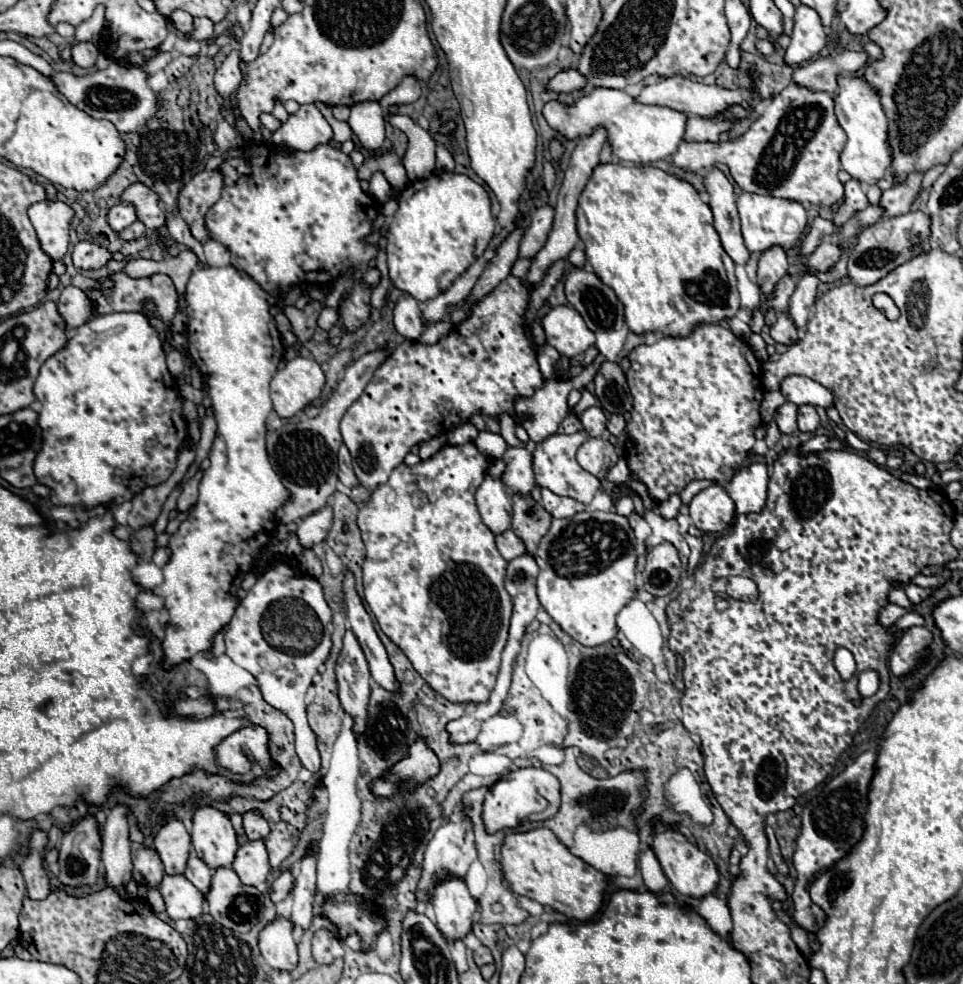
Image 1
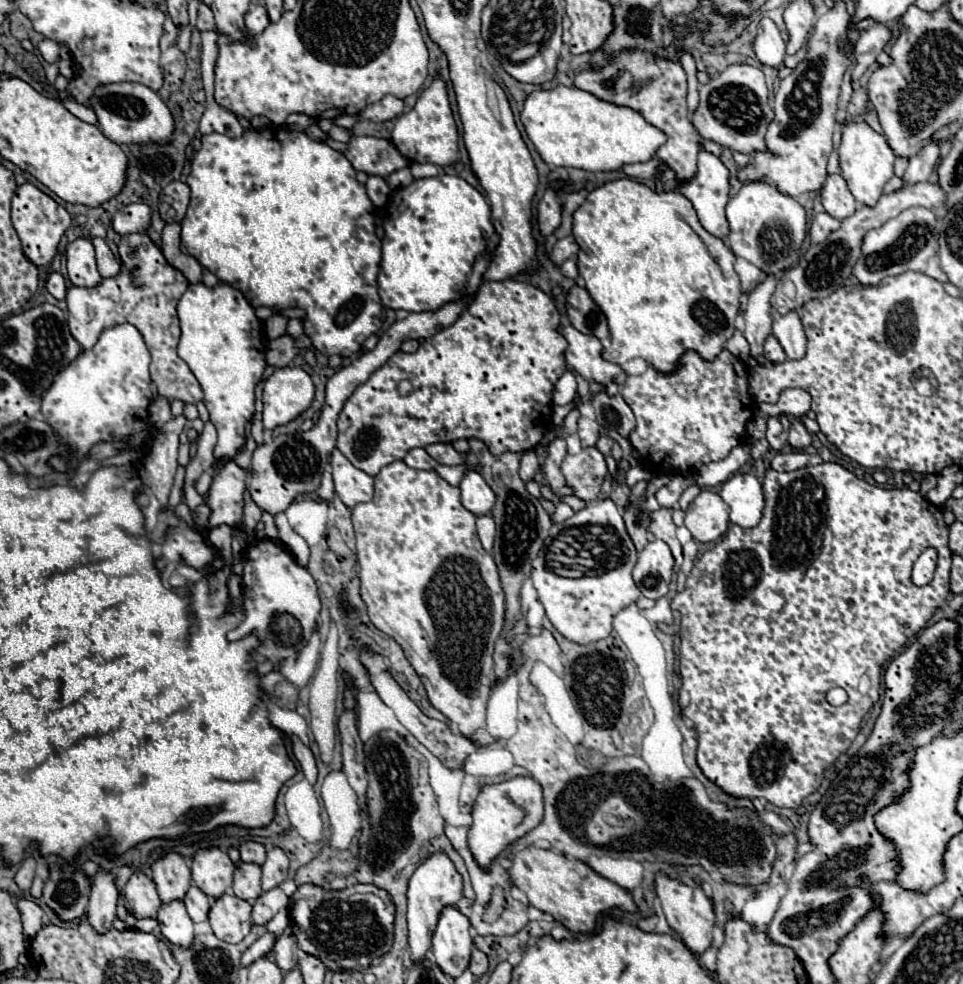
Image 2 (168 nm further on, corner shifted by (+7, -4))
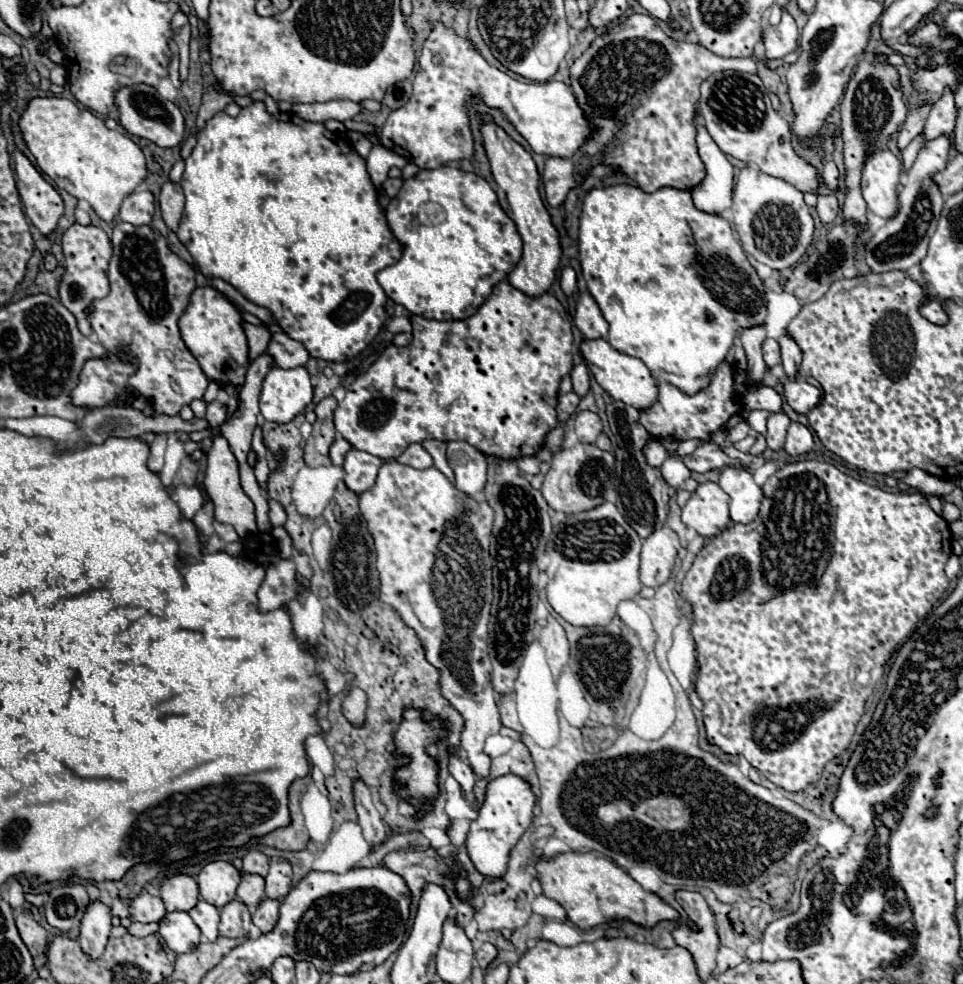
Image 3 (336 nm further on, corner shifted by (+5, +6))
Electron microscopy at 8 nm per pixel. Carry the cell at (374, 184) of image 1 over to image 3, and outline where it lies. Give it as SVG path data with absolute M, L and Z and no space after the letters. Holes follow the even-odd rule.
M374 145L368 159L366 159L366 167L370 177L372 177L372 183L376 187L380 187L388 179L390 167L402 169L408 162L406 158L397 153L384 149L382 145Z

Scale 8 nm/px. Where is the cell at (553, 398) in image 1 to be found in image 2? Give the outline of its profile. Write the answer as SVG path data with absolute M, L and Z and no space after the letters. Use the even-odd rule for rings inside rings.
M614 179L590 191L584 205L574 211L572 233L580 245L578 271L586 281L588 293L604 311L612 335L608 353L602 353L606 361L622 365L632 357L642 357L658 371L670 373L676 369L678 357L684 351L692 349L702 359L714 359L732 337L742 297L742 287L734 271L734 253L722 239L710 235L698 223L698 217L686 219L686 223L680 213L690 209L692 203L682 193L658 193L636 179Z

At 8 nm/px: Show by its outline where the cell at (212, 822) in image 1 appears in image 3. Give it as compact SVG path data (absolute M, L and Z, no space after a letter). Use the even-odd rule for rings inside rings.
M224 861L208 863L198 875L200 897L210 905L214 905L216 909L222 909L224 905L236 899L238 883L240 883L240 873L232 863Z

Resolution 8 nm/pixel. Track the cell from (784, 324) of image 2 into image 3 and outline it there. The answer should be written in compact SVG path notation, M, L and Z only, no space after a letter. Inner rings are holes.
M782 335L778 339L780 343L780 353L782 353L782 367L784 367L784 375L788 381L796 381L798 379L798 369L800 369L800 347L796 347L794 339L788 339L788 335Z

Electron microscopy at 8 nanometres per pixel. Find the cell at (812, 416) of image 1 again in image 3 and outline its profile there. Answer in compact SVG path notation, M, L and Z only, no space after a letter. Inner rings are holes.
M790 423L786 445L784 445L786 453L790 457L800 457L800 455L812 451L812 445L814 445L814 441L812 441L810 429L804 427L802 423Z

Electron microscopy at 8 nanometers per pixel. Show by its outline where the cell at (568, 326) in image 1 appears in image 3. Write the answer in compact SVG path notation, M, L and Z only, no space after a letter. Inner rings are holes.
M596 339L596 341L582 341L582 355L586 357L586 365L594 373L594 379L598 385L616 401L622 401L626 405L632 405L638 411L650 409L658 399L658 381L652 377L648 367L640 363L640 359L632 359L630 355L624 355L610 347L608 341Z

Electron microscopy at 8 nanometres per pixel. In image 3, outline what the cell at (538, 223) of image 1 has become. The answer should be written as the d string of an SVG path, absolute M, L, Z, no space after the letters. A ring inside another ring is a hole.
M628 15L618 25L610 27L604 35L596 37L592 45L574 61L570 67L570 87L582 109L586 121L590 123L590 135L582 143L582 147L570 157L548 157L542 173L546 201L552 207L558 207L566 201L570 189L580 185L580 179L586 179L592 167L608 165L618 167L616 173L626 175L636 181L644 193L654 193L662 187L688 189L692 191L706 177L704 163L700 163L698 147L696 147L696 107L700 99L700 83L718 71L746 71L758 73L754 59L724 59L712 55L706 47L690 41L674 41L668 37L658 23L650 15Z

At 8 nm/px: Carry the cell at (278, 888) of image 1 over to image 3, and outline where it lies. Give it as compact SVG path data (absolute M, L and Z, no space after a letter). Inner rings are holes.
M264 897L264 903L252 911L252 923L260 929L260 933L270 933L278 923L278 907L280 903L272 903L272 899Z

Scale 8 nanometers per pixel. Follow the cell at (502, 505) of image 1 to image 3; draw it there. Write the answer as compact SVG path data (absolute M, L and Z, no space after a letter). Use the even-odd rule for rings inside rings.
M450 441L446 447L446 459L454 471L456 487L468 495L478 495L486 483L486 457L464 441Z

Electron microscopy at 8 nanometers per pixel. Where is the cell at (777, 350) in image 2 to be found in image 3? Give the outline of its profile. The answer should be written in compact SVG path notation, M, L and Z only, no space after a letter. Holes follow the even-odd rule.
M766 339L764 345L762 345L762 353L764 353L764 363L768 367L774 367L774 365L780 365L780 347L774 339Z

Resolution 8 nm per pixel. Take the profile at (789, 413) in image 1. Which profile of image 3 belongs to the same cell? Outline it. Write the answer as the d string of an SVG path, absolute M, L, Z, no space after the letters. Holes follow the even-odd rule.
M772 413L768 419L768 433L766 433L766 443L772 451L780 451L784 447L786 431L788 431L790 419L784 413Z

